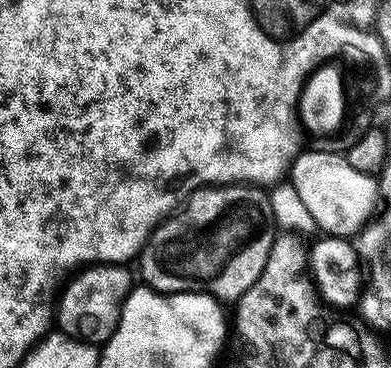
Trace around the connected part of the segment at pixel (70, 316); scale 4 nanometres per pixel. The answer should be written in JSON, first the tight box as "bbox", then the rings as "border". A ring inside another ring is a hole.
{"bbox":[56,264,135,346],"border":[[[95,264],[78,271],[76,275],[64,285],[63,291],[65,291],[65,293],[63,293],[62,296],[60,293],[59,299],[56,301],[56,327],[66,334],[76,333],[80,339],[88,340],[89,343],[94,346],[104,345],[105,341],[111,338],[111,334],[115,334],[115,330],[119,326],[119,318],[125,305],[125,299],[135,287],[133,276],[127,269],[128,267],[126,267],[125,264]]]}

